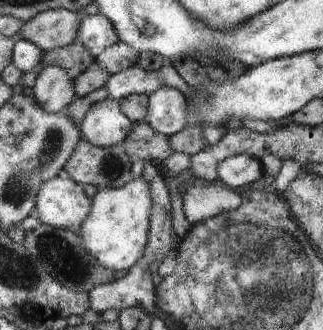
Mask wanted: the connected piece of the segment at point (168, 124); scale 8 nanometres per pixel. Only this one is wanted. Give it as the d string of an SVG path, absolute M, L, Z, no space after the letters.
M164 86L148 95L146 123L162 136L172 136L188 126L186 98L180 90Z

